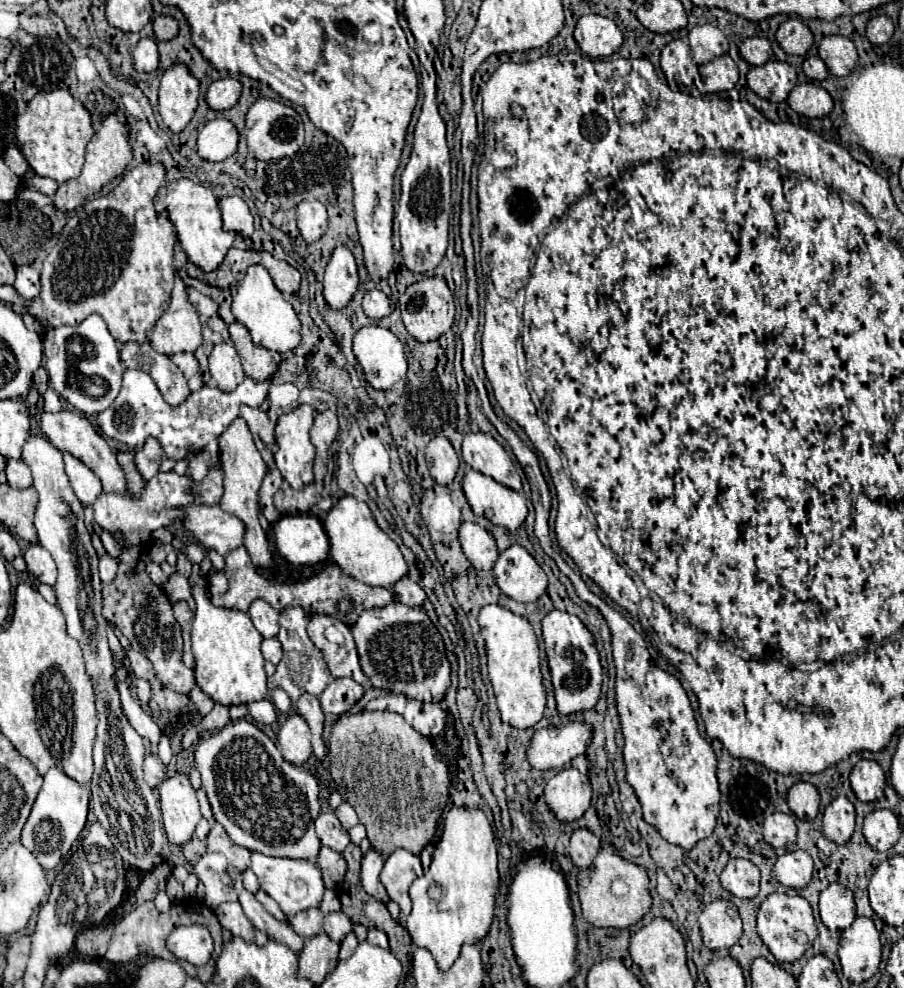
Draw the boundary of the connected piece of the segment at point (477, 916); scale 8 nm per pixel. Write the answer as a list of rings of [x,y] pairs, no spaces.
[[[454,807],[444,815],[444,831],[436,843],[430,869],[410,885],[412,913],[406,929],[416,947],[432,953],[440,971],[448,971],[464,943],[478,943],[490,929],[498,893],[494,831],[482,809]]]

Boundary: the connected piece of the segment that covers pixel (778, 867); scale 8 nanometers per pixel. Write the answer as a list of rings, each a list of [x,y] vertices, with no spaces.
[[[802,849],[788,851],[778,857],[772,873],[784,887],[804,889],[812,879],[812,857]]]

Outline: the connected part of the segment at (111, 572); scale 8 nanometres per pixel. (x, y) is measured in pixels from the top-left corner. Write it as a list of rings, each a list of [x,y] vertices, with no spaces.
[[[106,553],[100,559],[100,579],[102,579],[102,583],[112,583],[114,577],[116,577],[116,569],[118,569],[116,561]]]

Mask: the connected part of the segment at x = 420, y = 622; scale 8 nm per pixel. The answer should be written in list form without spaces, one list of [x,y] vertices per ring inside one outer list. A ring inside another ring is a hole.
[[[402,603],[368,609],[352,625],[352,635],[356,639],[362,669],[374,687],[404,693],[418,701],[444,697],[450,687],[450,663],[444,655],[442,637],[428,619],[426,611]]]

